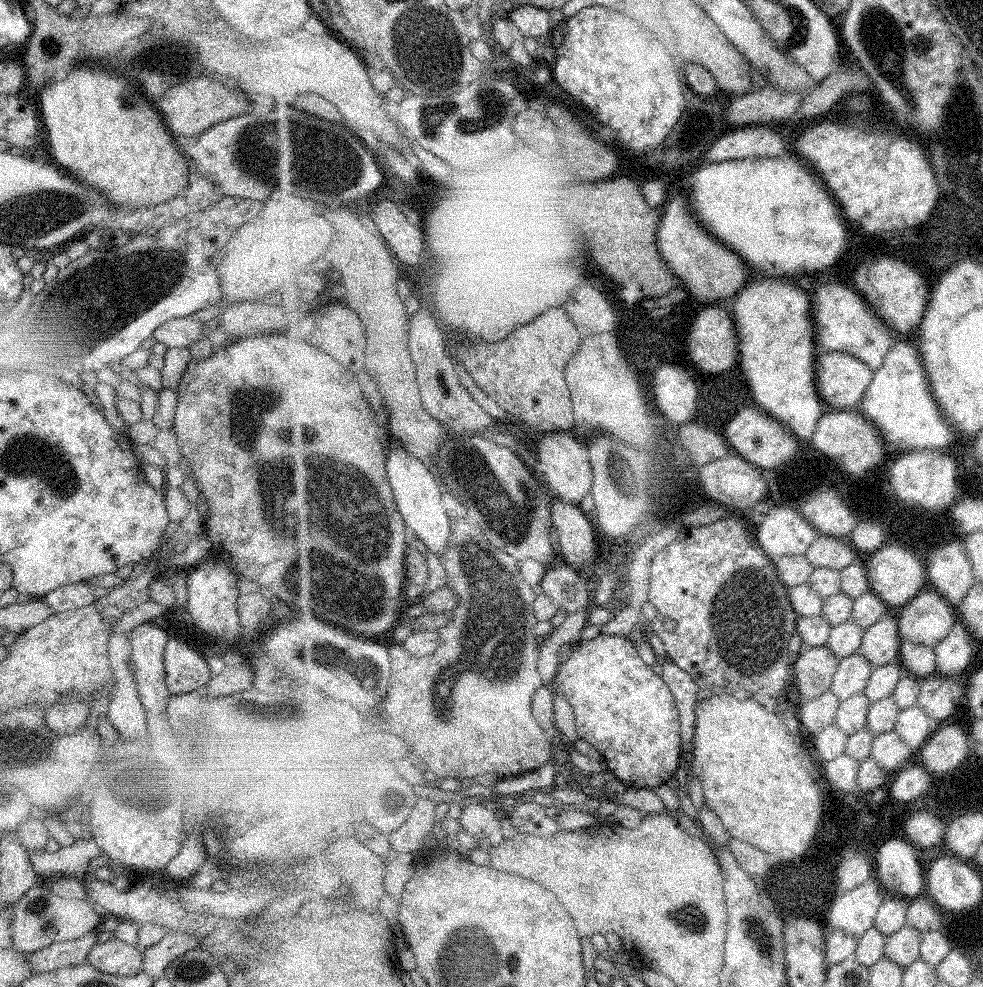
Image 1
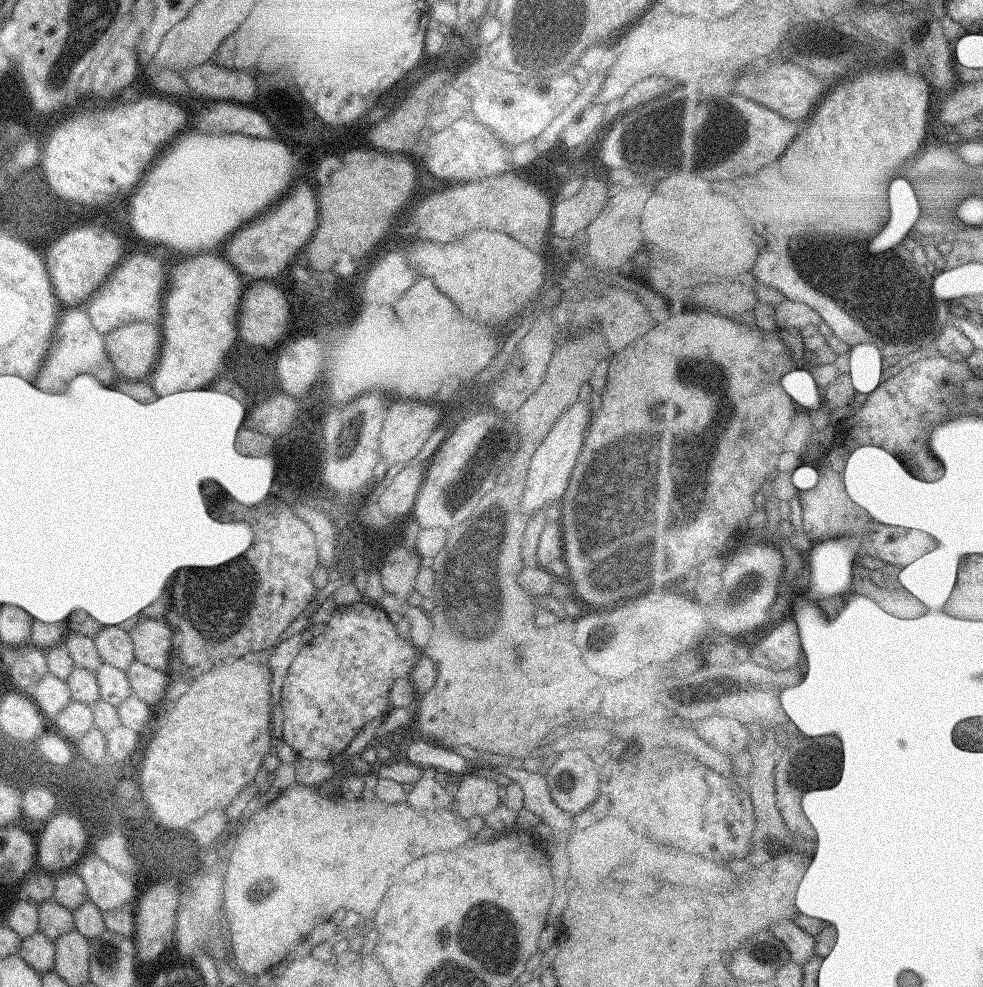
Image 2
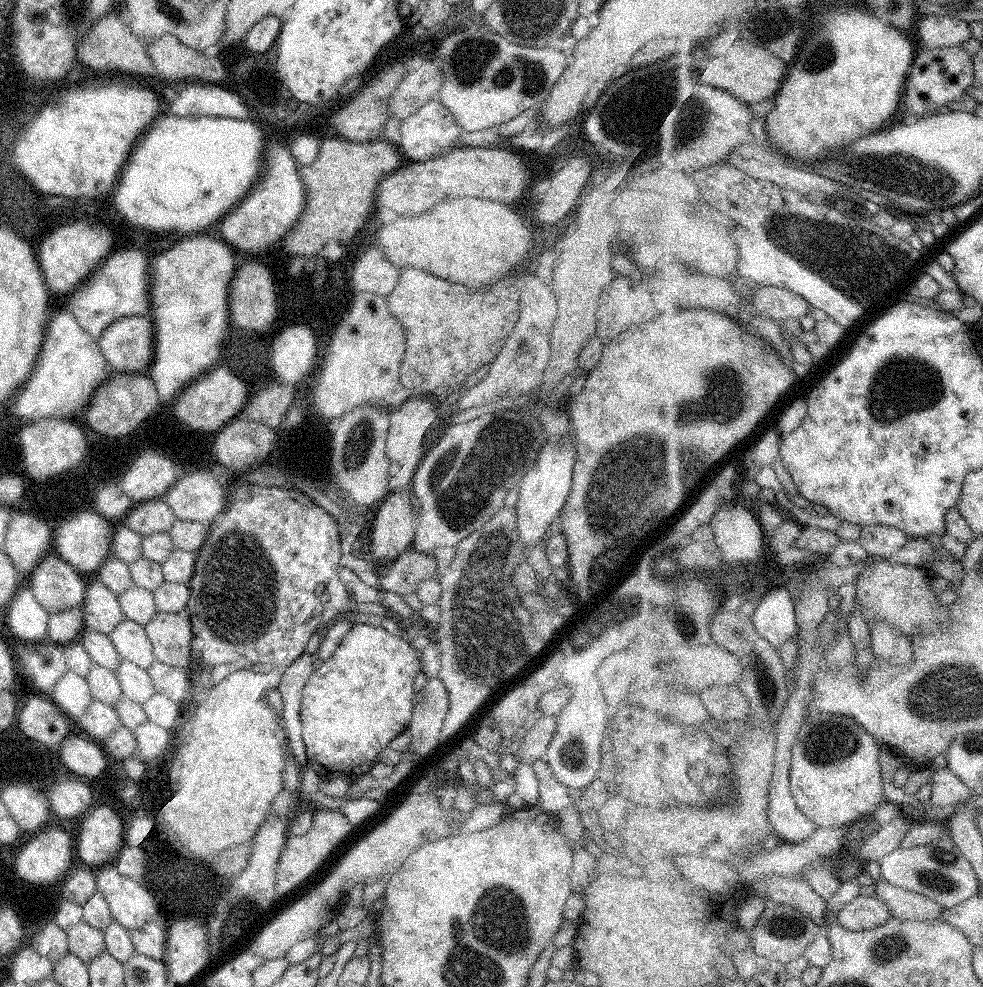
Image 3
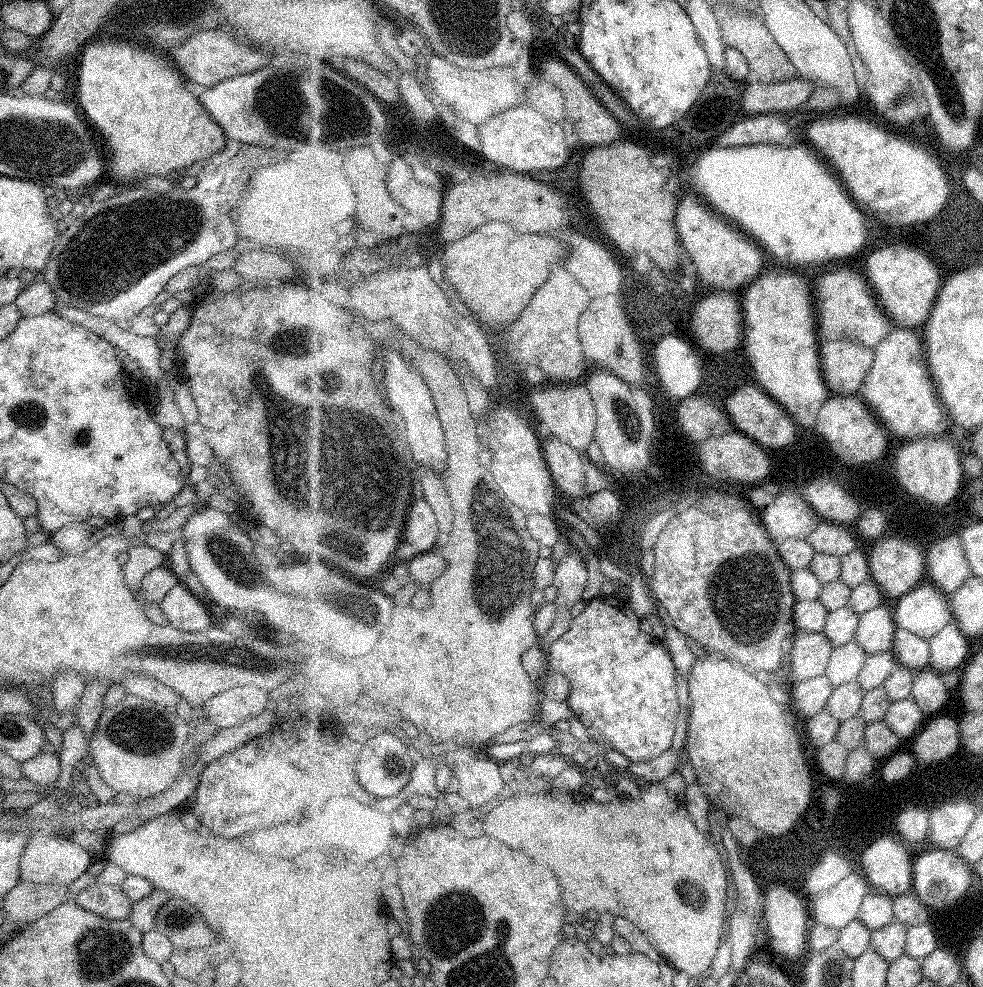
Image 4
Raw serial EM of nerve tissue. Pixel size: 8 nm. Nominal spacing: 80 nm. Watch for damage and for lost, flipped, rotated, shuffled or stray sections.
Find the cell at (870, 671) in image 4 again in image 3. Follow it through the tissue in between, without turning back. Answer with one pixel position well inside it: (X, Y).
(96, 646)

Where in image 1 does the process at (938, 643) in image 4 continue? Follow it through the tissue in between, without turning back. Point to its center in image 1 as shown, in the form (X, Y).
(954, 656)

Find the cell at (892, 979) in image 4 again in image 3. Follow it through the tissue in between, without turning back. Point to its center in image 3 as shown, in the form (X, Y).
(69, 974)

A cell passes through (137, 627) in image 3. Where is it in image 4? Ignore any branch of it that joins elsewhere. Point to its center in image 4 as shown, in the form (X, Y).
(848, 663)

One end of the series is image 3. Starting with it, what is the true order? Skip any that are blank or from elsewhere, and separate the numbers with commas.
3, 1, 2, 4

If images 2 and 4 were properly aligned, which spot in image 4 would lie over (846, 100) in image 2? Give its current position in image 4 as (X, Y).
(159, 63)

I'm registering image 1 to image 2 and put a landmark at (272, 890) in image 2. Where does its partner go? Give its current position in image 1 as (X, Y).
(683, 920)

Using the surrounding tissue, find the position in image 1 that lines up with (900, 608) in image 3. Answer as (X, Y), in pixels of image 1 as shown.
(58, 663)

